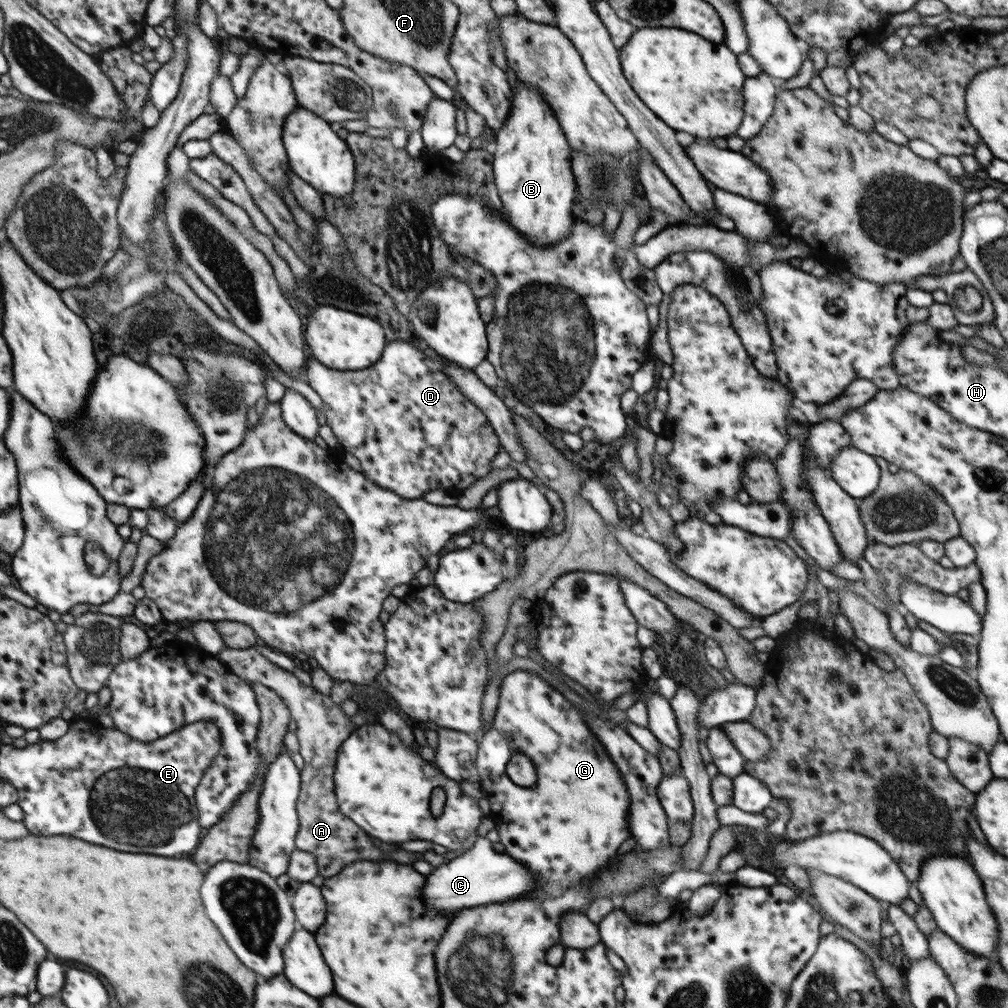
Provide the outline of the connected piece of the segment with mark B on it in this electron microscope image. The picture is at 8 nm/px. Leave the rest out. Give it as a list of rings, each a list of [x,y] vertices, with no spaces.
[[[523,80],[513,90],[511,113],[503,124],[494,138],[493,175],[504,213],[533,244],[552,246],[571,234],[575,222],[572,204],[579,197],[571,169],[572,148],[553,110]]]

